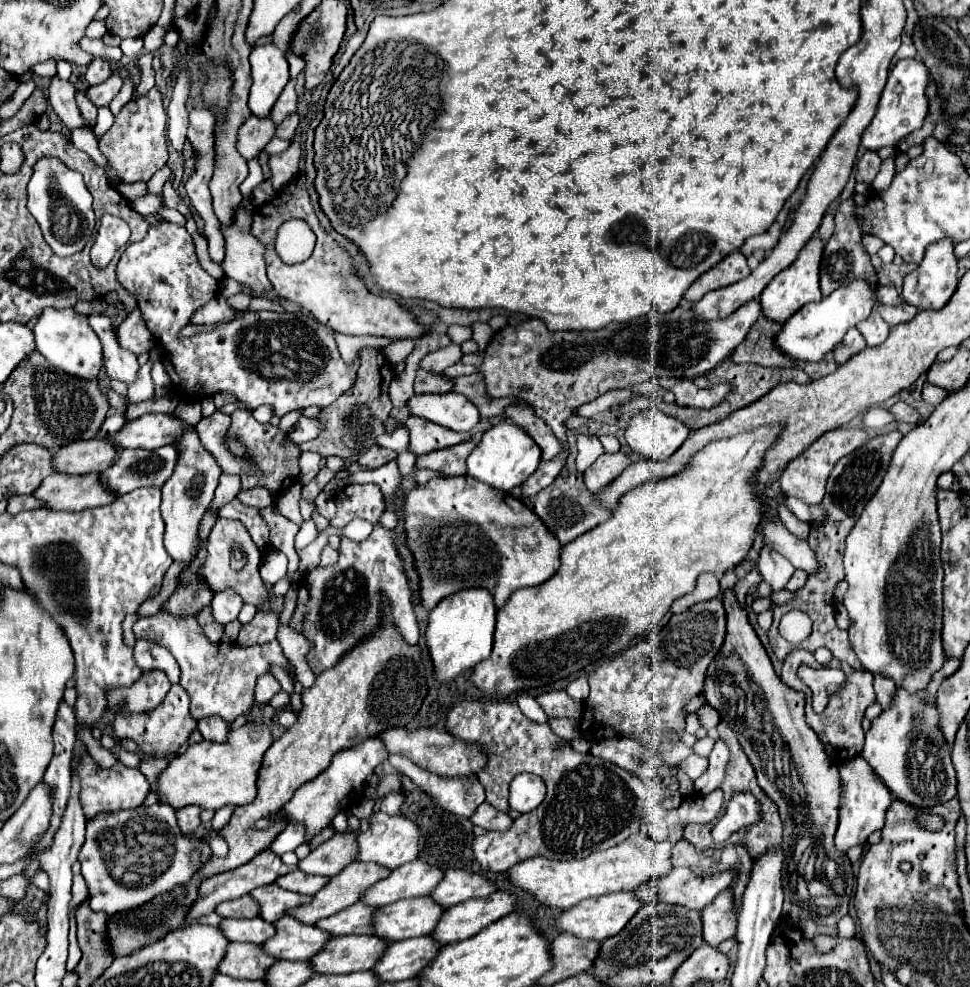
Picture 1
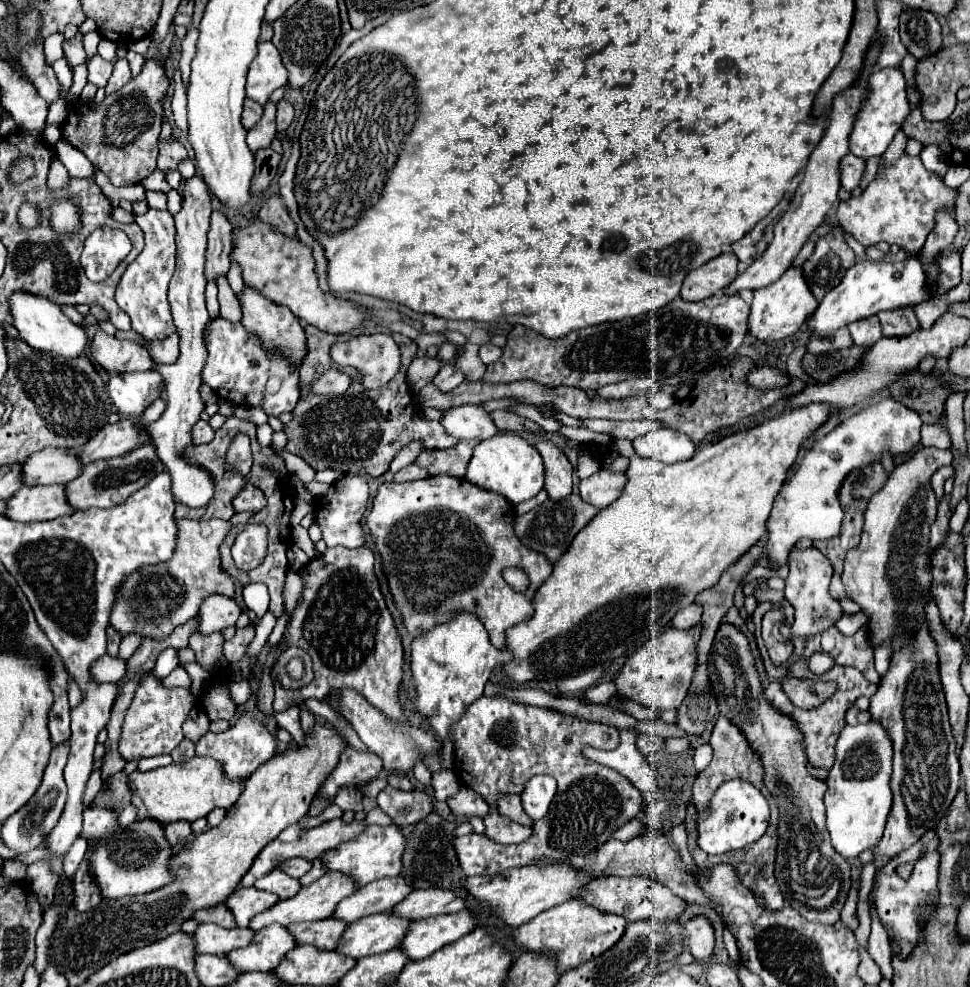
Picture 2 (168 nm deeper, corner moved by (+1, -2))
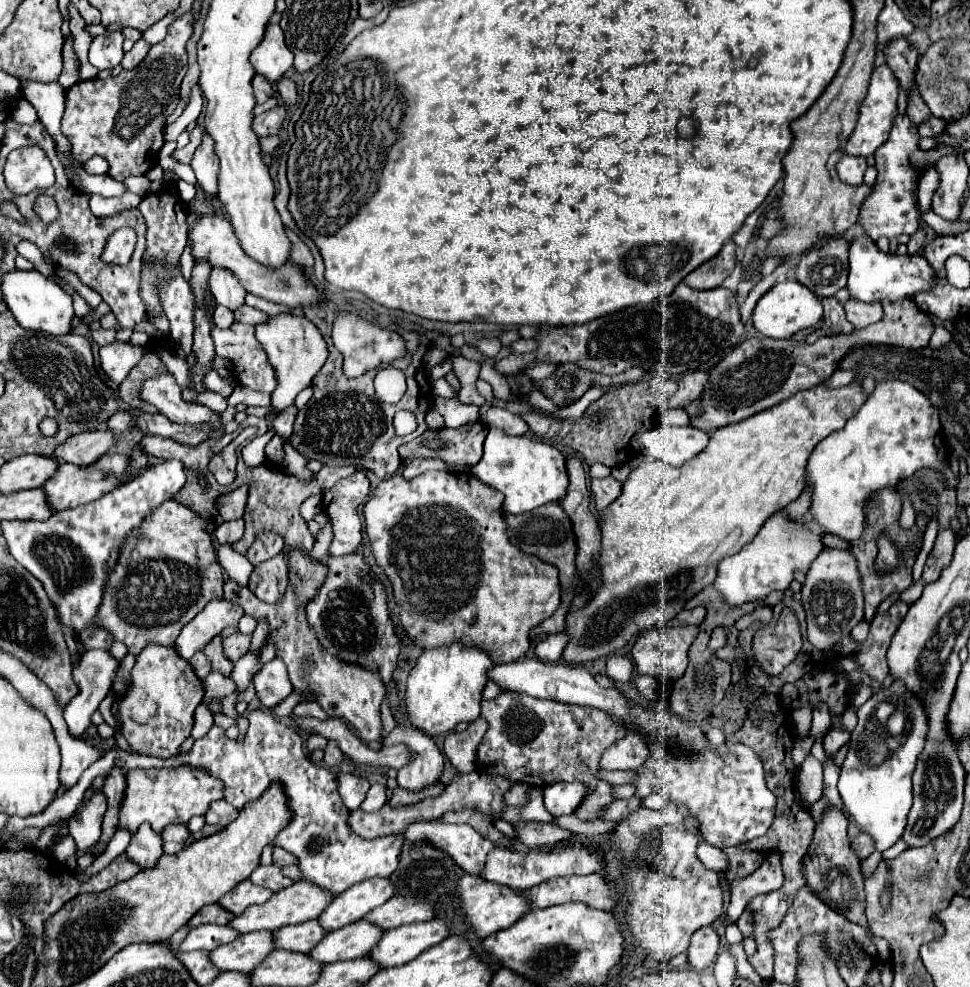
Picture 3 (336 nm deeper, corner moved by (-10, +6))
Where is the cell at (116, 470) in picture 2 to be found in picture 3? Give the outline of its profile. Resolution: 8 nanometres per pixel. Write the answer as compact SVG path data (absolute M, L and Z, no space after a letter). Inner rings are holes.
M111 453L111 455L105 455L101 457L99 461L95 463L89 463L89 465L73 465L73 463L63 463L59 467L59 471L55 473L53 479L49 479L43 489L45 489L45 495L49 499L49 505L55 509L55 511L61 511L61 509L69 509L69 507L77 507L77 505L85 505L85 503L91 503L91 501L97 501L101 499L103 495L115 491L117 487L125 485L127 479L135 479L139 477L139 473L131 475L131 457L129 455L123 455L123 453Z

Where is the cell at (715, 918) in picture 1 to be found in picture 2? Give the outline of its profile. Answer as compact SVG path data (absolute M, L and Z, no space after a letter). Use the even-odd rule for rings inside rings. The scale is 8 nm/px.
M694 917L686 925L686 935L690 935L690 953L694 959L704 959L714 951L714 929L706 917Z

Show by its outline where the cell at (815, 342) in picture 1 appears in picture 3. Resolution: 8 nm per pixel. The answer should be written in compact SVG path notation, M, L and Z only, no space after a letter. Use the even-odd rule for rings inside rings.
M867 235L851 239L849 247L849 279L847 279L847 291L851 299L863 301L863 303L875 303L875 301L899 301L899 299L911 299L921 291L929 291L935 287L935 271L931 263L923 255L893 255L883 253L877 249L875 241Z

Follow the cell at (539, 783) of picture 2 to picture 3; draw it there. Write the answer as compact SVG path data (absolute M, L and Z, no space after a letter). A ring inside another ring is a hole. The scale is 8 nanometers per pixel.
M553 783L543 789L543 801L551 815L571 815L581 803L585 787L581 783Z

